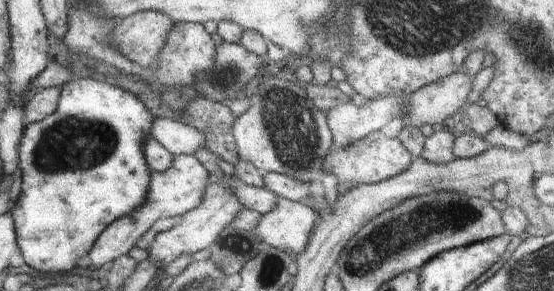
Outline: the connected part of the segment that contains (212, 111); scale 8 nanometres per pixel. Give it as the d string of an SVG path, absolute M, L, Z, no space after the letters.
M197 97L185 103L182 123L199 129L205 135L203 148L231 165L238 162L237 149L232 133L236 117L228 104Z

